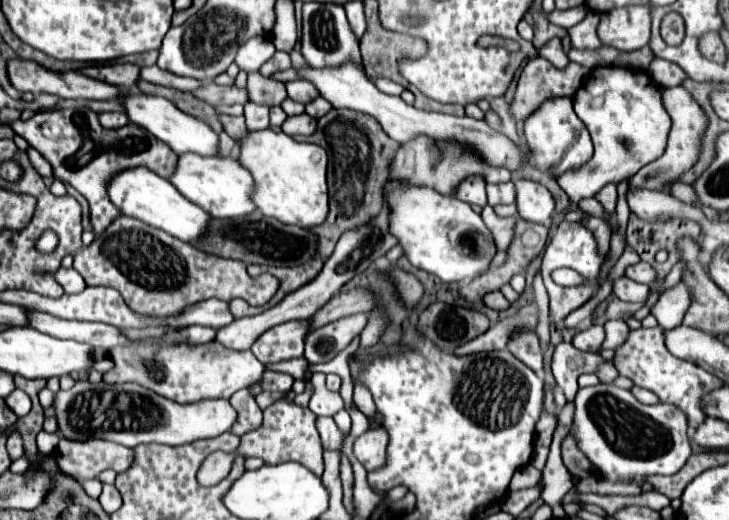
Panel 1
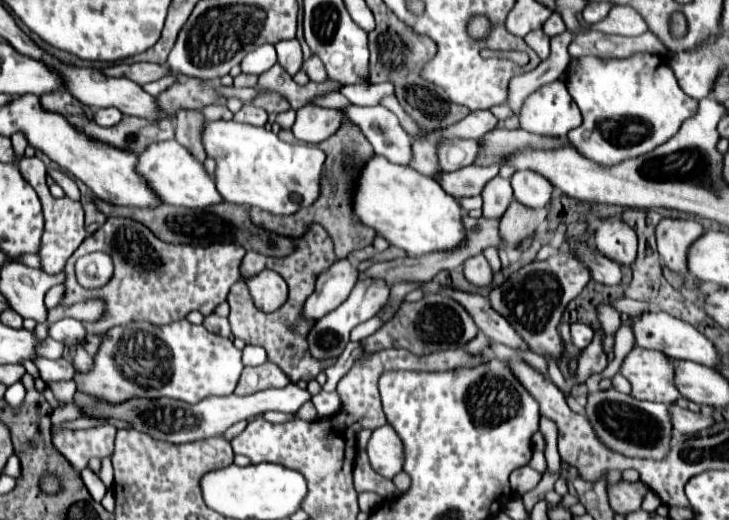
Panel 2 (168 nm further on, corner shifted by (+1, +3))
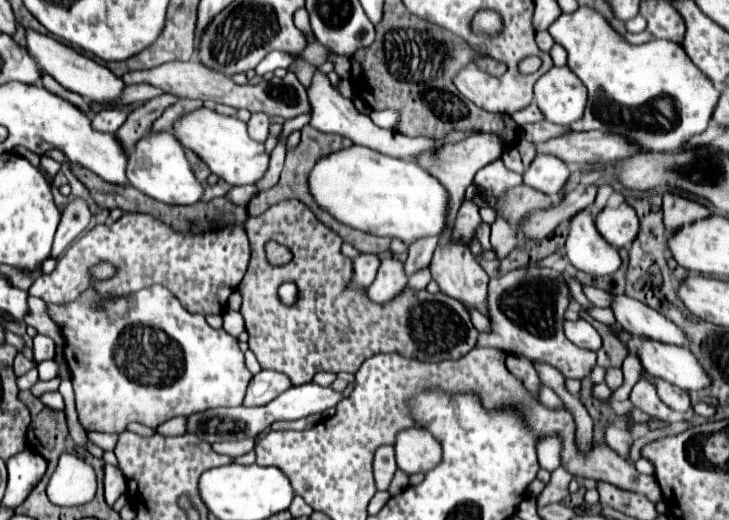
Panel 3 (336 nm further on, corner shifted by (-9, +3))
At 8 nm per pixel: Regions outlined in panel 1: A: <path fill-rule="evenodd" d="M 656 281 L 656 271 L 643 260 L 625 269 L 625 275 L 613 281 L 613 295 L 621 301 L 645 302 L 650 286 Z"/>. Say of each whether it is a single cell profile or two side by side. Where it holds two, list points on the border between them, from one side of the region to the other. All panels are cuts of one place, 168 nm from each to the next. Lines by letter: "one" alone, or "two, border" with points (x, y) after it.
A: two, border (624, 276), (626, 275), (637, 282), (649, 286)

